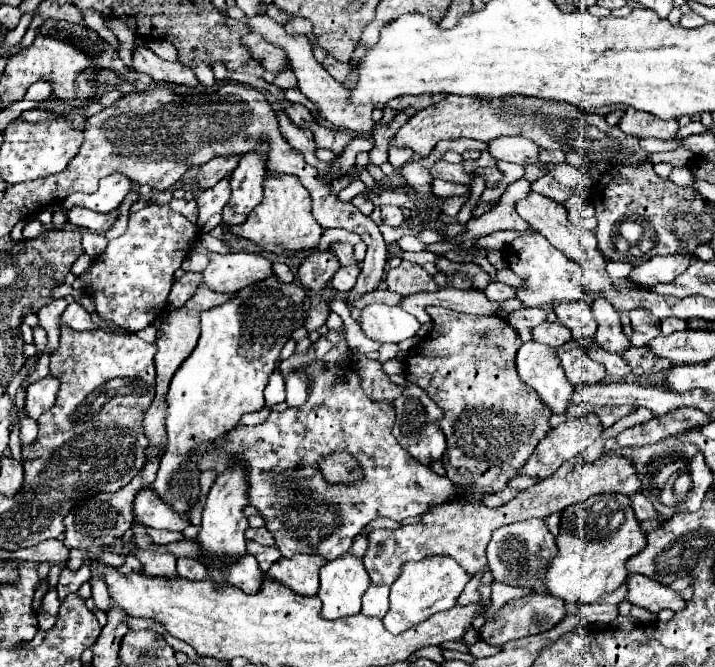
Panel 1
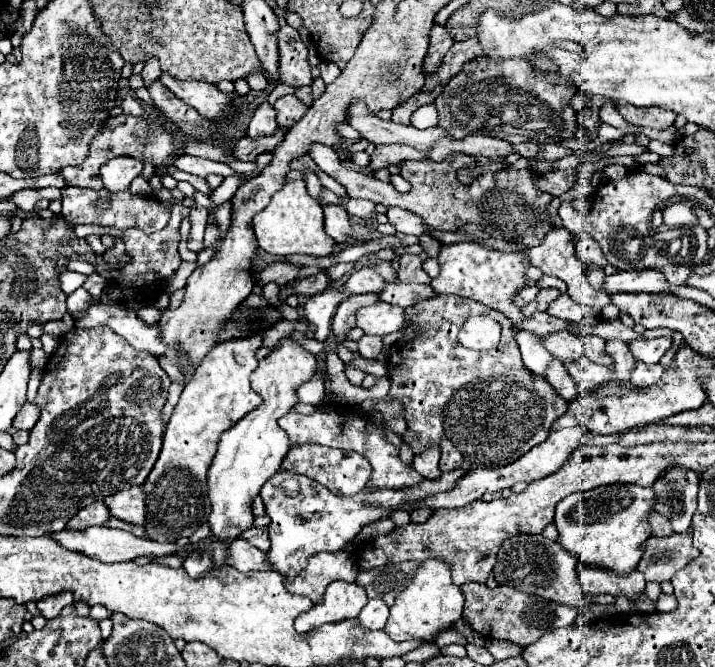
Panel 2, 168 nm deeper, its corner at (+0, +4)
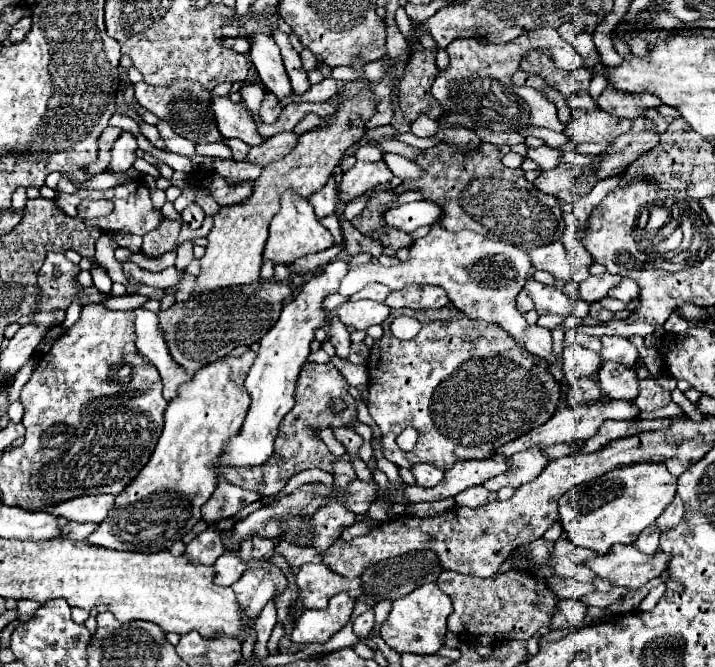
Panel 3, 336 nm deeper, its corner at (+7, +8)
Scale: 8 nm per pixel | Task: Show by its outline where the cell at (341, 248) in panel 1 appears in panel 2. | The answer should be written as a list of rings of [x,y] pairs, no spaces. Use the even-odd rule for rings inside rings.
[[[328,204],[324,208],[324,228],[326,234],[340,246],[350,246],[352,242],[352,228],[348,220],[348,212],[338,204]]]

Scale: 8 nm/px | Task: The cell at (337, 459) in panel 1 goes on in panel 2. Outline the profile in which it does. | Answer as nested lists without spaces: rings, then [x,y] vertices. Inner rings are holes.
[[[303,444],[290,448],[288,458],[284,458],[282,468],[304,474],[316,482],[320,482],[322,486],[326,486],[328,490],[336,492],[336,496],[354,496],[358,494],[370,480],[372,474],[372,466],[370,462],[356,452],[344,452],[344,450],[334,450],[320,444]]]

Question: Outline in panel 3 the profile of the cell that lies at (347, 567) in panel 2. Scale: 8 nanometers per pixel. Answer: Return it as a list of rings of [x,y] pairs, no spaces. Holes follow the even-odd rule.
[[[303,564],[295,576],[299,586],[299,608],[327,608],[331,596],[339,592],[351,594],[353,600],[363,598],[359,578],[343,578],[331,572],[325,564]]]

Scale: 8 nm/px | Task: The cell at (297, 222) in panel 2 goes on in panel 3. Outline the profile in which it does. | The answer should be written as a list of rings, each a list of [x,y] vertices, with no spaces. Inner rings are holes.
[[[285,192],[281,198],[281,210],[273,216],[271,226],[269,226],[269,238],[263,250],[263,262],[273,262],[273,264],[293,264],[297,258],[313,254],[313,252],[321,252],[331,248],[333,236],[327,228],[321,226],[321,222],[317,220],[313,208],[309,206],[309,202],[293,192]]]

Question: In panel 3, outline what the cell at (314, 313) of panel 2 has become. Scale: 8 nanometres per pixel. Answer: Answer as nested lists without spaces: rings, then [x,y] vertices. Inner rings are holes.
[[[435,222],[431,224],[427,236],[411,244],[407,262],[401,262],[399,266],[391,266],[391,268],[385,268],[377,262],[355,266],[341,280],[339,294],[345,294],[349,298],[371,282],[385,284],[391,290],[401,290],[411,284],[441,286],[457,310],[465,312],[469,318],[499,324],[505,332],[509,332],[515,338],[517,344],[523,344],[521,336],[527,322],[517,312],[515,298],[523,290],[529,270],[531,270],[531,260],[525,250],[497,240],[489,240],[473,230],[449,232]]]

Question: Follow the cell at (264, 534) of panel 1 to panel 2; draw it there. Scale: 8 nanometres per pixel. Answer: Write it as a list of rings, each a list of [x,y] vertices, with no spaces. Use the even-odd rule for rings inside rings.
[[[252,526],[246,532],[242,532],[242,538],[246,538],[250,544],[254,544],[256,548],[260,548],[264,552],[268,552],[268,548],[270,548],[270,540],[268,540],[268,530],[266,528]]]

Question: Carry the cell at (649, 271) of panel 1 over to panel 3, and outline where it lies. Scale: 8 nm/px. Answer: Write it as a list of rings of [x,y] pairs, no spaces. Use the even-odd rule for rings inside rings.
[[[599,274],[599,276],[589,276],[583,284],[581,284],[581,300],[593,304],[593,302],[599,302],[607,296],[607,292],[619,284],[621,278],[615,276],[615,274]]]

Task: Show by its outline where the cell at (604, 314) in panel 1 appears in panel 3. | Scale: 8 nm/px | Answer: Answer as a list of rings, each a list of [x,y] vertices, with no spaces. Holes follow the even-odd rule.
[[[603,362],[597,372],[597,380],[609,400],[631,400],[633,404],[639,396],[639,378],[635,368],[617,362]]]

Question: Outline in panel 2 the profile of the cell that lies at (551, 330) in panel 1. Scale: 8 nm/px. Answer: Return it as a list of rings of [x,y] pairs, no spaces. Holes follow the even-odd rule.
[[[570,330],[552,332],[542,338],[542,344],[548,348],[550,354],[554,354],[562,362],[572,362],[572,360],[578,360],[580,356],[584,356],[582,340]]]

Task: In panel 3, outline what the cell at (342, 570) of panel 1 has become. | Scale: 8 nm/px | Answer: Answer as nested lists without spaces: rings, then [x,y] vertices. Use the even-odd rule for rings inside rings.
[[[345,592],[331,598],[327,610],[305,610],[291,632],[291,640],[299,644],[325,644],[333,634],[337,634],[351,618],[355,600]]]

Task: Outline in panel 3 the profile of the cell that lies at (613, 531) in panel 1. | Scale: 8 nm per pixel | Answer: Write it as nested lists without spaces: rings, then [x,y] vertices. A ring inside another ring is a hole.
[[[635,464],[611,470],[591,482],[571,488],[559,498],[561,524],[569,538],[583,548],[607,554],[613,544],[633,544],[675,498],[677,478],[663,464]]]

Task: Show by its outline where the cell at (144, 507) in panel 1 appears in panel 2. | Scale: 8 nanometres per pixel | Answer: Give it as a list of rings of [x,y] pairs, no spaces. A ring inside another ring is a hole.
[[[144,486],[126,488],[122,492],[116,492],[104,500],[110,508],[110,514],[114,518],[144,526],[146,524],[146,502],[144,502]]]

